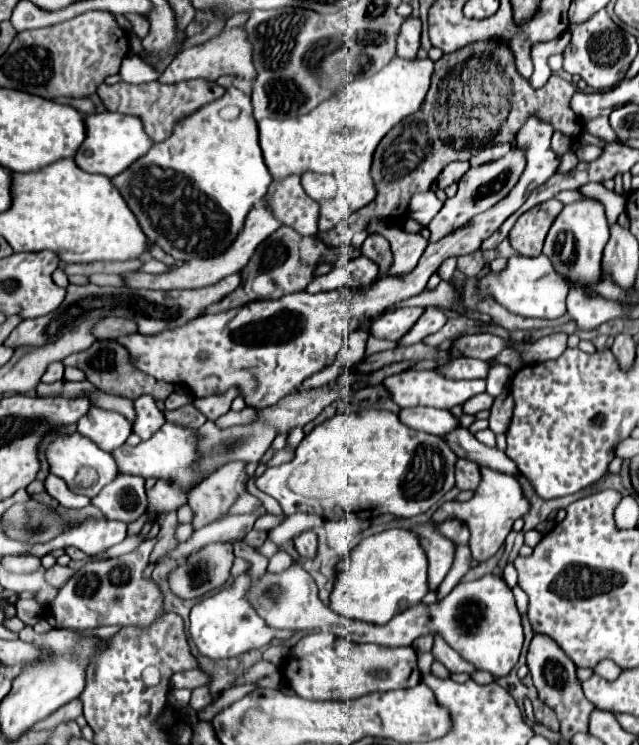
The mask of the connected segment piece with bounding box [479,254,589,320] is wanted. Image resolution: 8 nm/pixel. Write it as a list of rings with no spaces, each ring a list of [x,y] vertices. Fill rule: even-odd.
[[[515,254],[513,258],[509,258],[505,272],[499,272],[499,274],[491,272],[489,276],[485,276],[479,282],[481,292],[485,292],[485,294],[489,292],[491,296],[495,296],[495,300],[499,304],[503,304],[511,314],[519,314],[519,316],[527,316],[527,318],[547,318],[547,320],[561,318],[567,312],[565,298],[573,286],[589,288],[587,284],[573,282],[569,276],[561,276],[551,266],[551,260],[545,254],[539,254],[535,258]]]

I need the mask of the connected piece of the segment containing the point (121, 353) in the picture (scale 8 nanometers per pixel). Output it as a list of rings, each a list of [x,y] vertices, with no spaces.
[[[97,340],[89,350],[67,356],[63,360],[63,364],[83,370],[87,380],[95,388],[99,388],[99,390],[103,390],[107,394],[113,394],[113,396],[123,396],[123,398],[129,398],[129,400],[137,400],[137,396],[149,394],[149,396],[153,396],[153,400],[163,400],[165,402],[167,396],[173,392],[171,384],[153,380],[151,376],[145,376],[141,370],[133,368],[131,364],[127,368],[127,350],[123,346],[119,346],[115,340]]]

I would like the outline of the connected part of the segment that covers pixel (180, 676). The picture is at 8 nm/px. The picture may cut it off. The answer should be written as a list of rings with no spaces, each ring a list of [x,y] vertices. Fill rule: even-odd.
[[[187,670],[183,672],[175,673],[175,676],[171,678],[172,689],[187,689],[195,690],[199,686],[209,686],[211,684],[211,676],[203,670]]]

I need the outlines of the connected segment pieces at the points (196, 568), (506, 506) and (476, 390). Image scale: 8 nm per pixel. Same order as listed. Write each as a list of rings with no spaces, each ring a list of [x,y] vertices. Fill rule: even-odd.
[[[213,542],[193,552],[185,564],[181,562],[173,572],[169,572],[169,588],[175,596],[183,600],[199,598],[211,590],[221,588],[229,580],[229,570],[233,566],[235,554],[233,544]]]
[[[479,466],[479,470],[481,470],[481,482],[479,482],[473,498],[467,502],[445,502],[433,514],[433,520],[441,522],[441,520],[453,516],[453,518],[465,522],[471,532],[471,538],[469,538],[471,556],[477,562],[485,562],[503,546],[507,534],[513,528],[513,522],[517,518],[521,518],[523,514],[527,514],[529,502],[525,500],[519,482],[511,474],[503,474],[503,472],[491,470],[491,468],[485,468],[485,466]]]
[[[413,368],[413,370],[405,370],[401,374],[389,376],[389,378],[383,380],[383,386],[389,392],[389,398],[401,408],[435,406],[435,408],[451,410],[453,406],[463,404],[463,414],[475,416],[477,412],[487,410],[493,404],[493,398],[487,396],[487,392],[485,392],[485,380],[449,380],[449,378],[445,378],[445,376],[437,374],[437,372],[423,370],[423,368]]]

